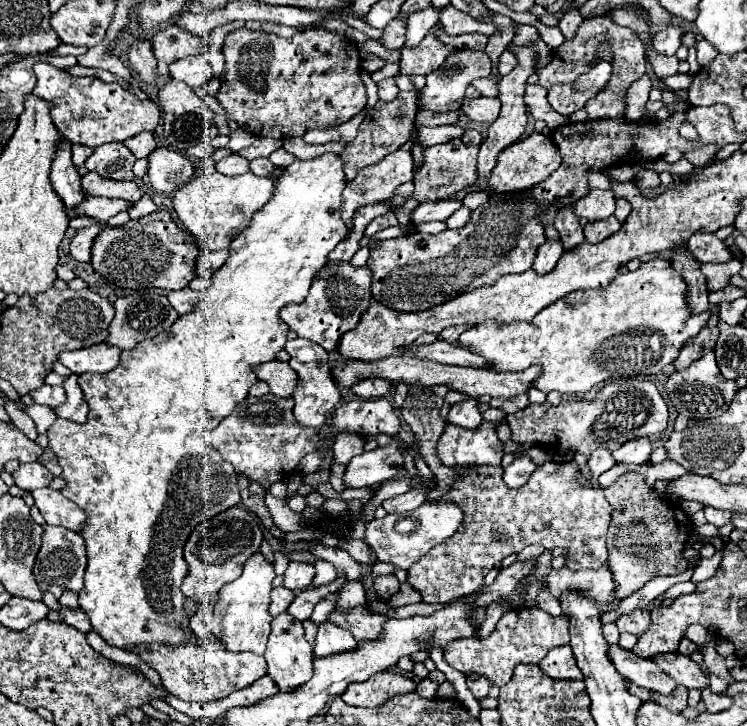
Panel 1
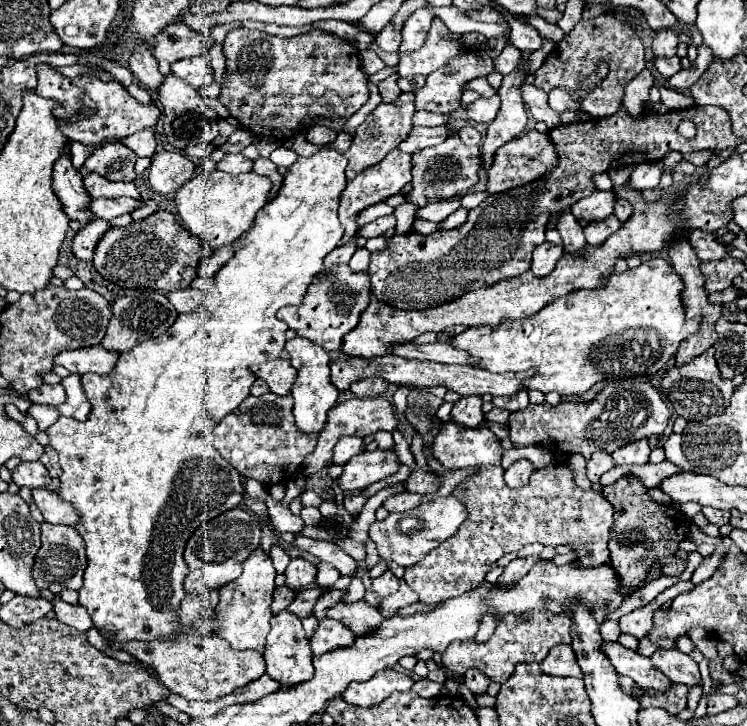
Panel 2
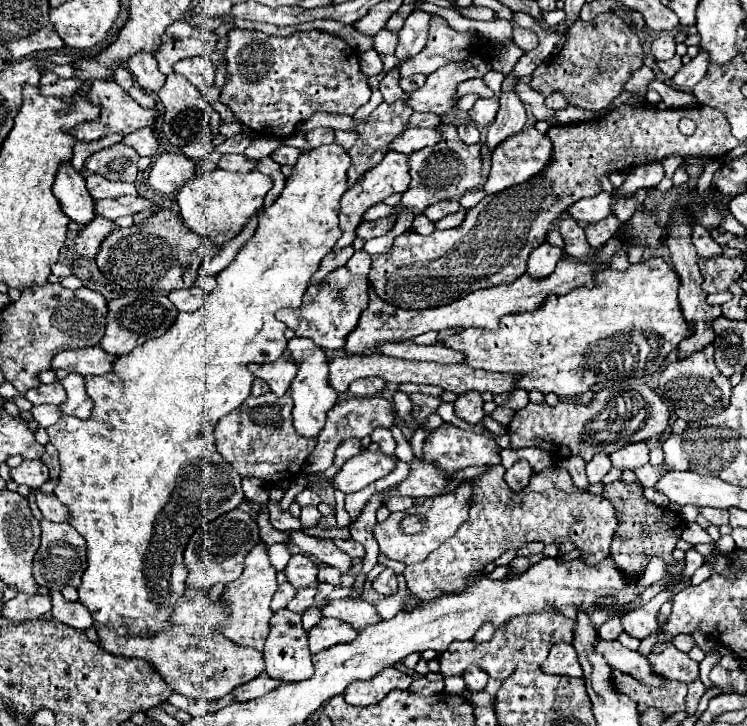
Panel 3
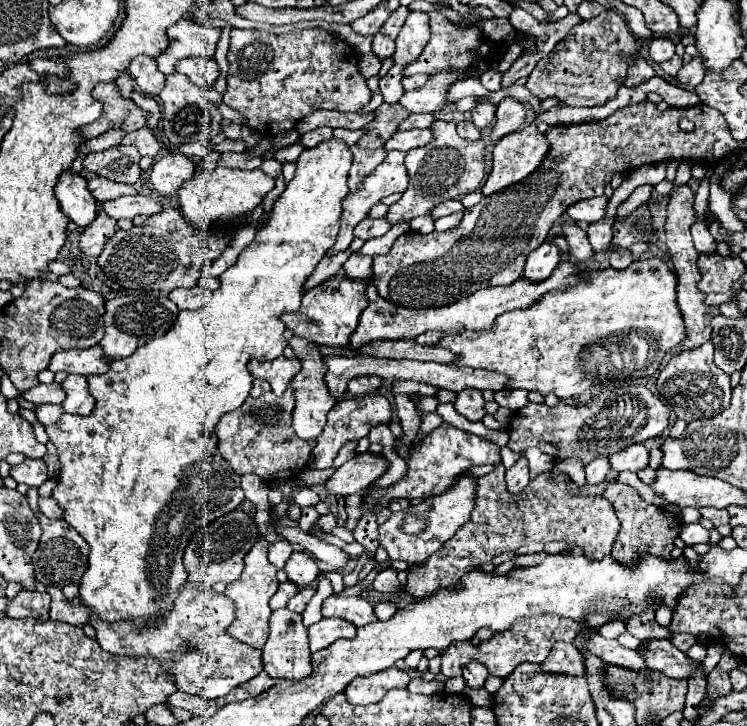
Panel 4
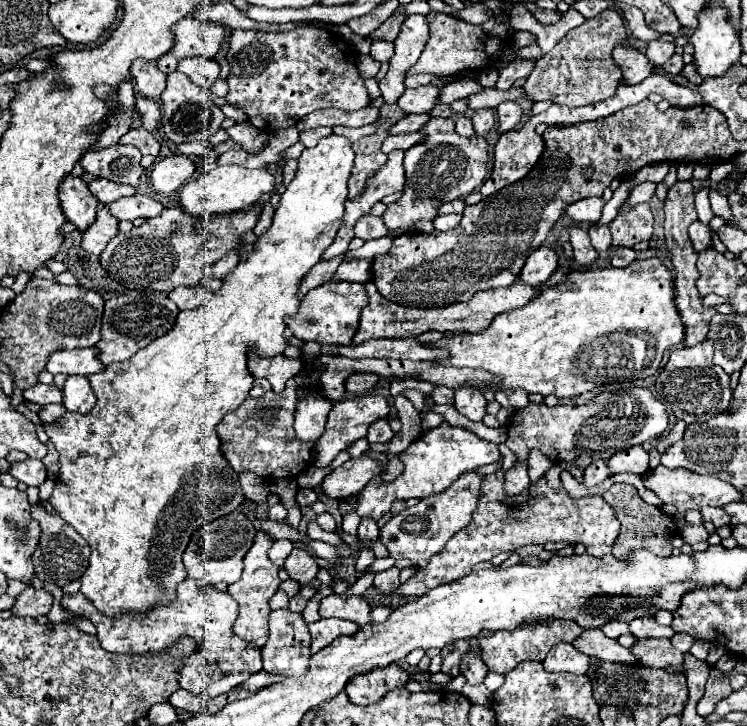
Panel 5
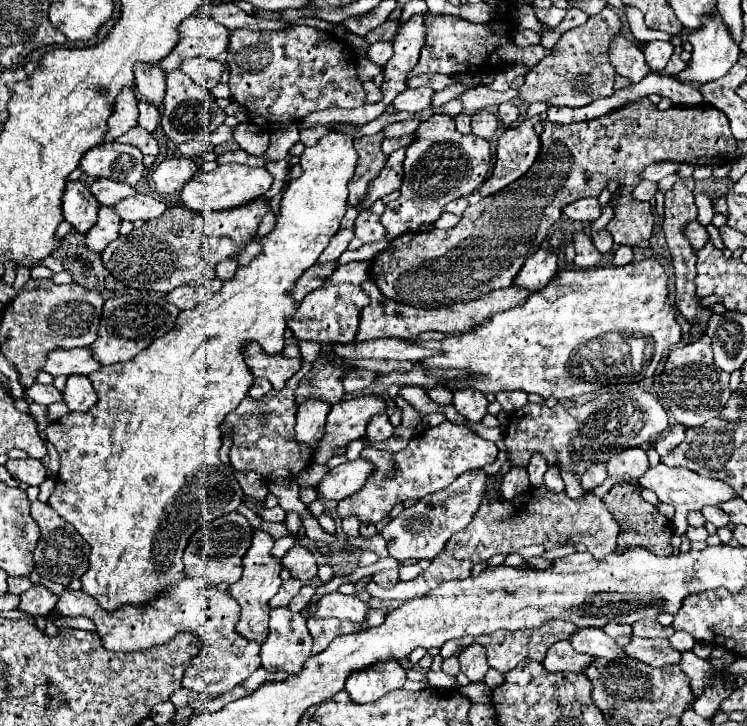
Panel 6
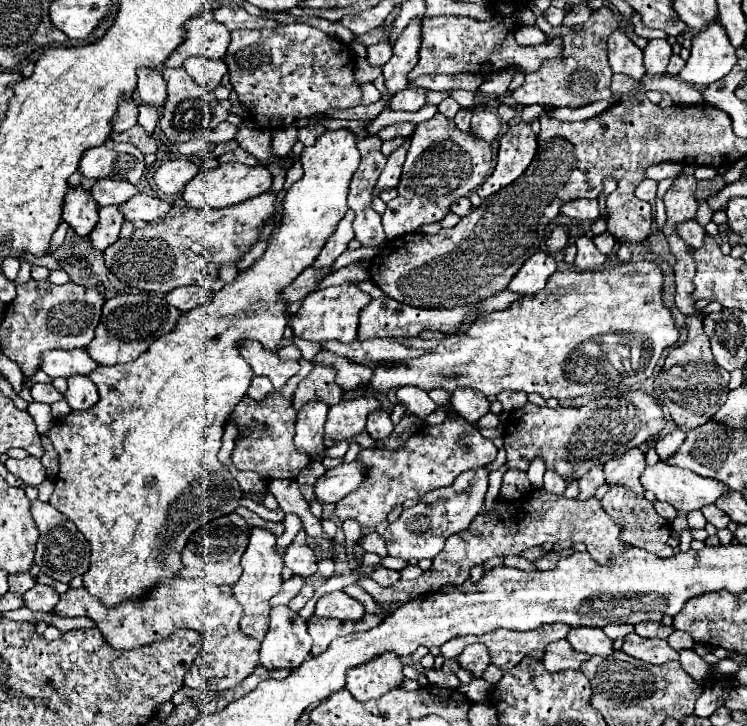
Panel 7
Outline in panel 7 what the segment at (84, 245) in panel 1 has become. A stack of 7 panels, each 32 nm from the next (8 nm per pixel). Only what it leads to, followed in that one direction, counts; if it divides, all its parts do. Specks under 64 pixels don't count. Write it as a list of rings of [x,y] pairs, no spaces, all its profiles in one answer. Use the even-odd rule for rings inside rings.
[[[118,206],[100,208],[100,220],[98,220],[96,228],[90,232],[92,246],[96,246],[100,250],[106,250],[110,244],[114,244],[118,240],[124,222],[126,220],[124,220],[124,216],[120,216]]]

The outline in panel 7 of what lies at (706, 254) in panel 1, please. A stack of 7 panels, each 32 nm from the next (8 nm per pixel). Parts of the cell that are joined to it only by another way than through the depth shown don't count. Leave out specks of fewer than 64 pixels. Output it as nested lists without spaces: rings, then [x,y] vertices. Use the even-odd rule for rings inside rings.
[[[686,220],[684,224],[680,224],[680,228],[676,230],[676,234],[692,248],[700,248],[702,240],[704,240],[704,228],[696,222],[696,220]]]

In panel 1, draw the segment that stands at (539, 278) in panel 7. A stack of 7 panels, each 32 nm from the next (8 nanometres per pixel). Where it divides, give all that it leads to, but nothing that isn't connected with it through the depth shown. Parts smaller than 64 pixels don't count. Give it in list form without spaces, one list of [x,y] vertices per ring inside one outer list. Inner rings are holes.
[[[548,240],[548,242],[544,242],[538,250],[536,250],[536,258],[534,258],[534,266],[532,266],[532,270],[536,272],[536,274],[548,274],[548,272],[552,272],[554,270],[554,266],[556,266],[556,262],[558,262],[558,258],[562,256],[562,244],[560,242],[552,242],[552,240]]]

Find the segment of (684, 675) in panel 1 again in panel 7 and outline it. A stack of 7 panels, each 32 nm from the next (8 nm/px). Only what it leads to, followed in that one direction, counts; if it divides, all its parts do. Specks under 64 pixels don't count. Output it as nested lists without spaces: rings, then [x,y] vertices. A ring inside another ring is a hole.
[[[636,632],[624,636],[622,650],[650,664],[664,664],[668,660],[678,660],[678,652],[672,650],[666,640],[648,640],[648,638],[636,636]]]

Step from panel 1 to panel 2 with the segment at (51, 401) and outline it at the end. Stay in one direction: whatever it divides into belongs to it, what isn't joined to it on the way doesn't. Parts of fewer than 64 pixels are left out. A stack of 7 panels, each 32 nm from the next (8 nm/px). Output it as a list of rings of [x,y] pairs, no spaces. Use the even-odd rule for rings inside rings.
[[[42,384],[40,388],[28,392],[26,396],[32,404],[50,404],[50,406],[60,406],[66,400],[62,384]]]

